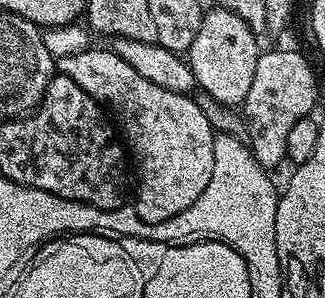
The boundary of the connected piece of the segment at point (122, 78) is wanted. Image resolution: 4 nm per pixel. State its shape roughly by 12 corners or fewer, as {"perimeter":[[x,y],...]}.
{"perimeter":[[110,48],[58,58],[117,122],[145,225],[197,203],[216,132]]}

